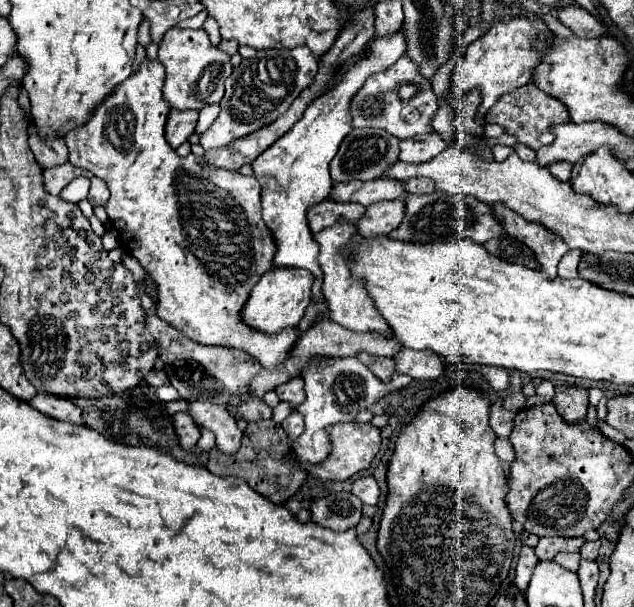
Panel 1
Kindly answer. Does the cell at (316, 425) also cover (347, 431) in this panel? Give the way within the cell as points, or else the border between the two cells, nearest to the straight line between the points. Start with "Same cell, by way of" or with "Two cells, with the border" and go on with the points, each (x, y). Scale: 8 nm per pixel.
Two cells, with the border (297, 461), (304, 464), (320, 465), (330, 456), (333, 448), (327, 429), (340, 422), (355, 421)

